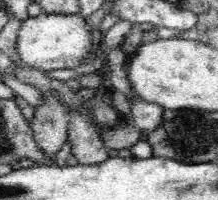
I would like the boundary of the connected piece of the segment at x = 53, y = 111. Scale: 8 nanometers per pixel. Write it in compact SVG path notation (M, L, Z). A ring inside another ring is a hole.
M47 90L41 92L43 103L35 107L33 120L30 122L34 142L37 143L38 149L48 160L53 160L55 164L55 154L61 153L61 146L66 143L68 136L68 122L70 113L66 106L59 102L59 99Z

